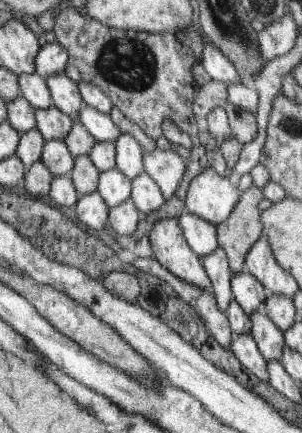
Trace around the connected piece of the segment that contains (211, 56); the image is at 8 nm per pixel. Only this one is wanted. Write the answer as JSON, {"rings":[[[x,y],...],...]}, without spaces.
{"rings":[[[211,42],[203,43],[200,62],[212,81],[243,84],[235,65]]]}

